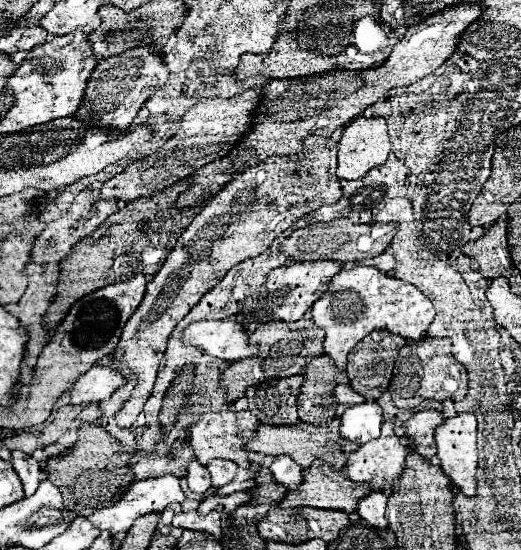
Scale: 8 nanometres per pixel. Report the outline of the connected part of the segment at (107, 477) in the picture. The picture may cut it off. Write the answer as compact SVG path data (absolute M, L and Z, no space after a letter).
M83 425L79 429L79 441L77 445L59 457L53 457L47 461L45 471L49 475L49 481L53 481L61 493L65 505L75 511L81 517L93 515L95 509L103 507L103 503L113 503L129 485L133 485L135 475L131 471L133 455L137 449L123 447L111 433L107 433L99 425Z

